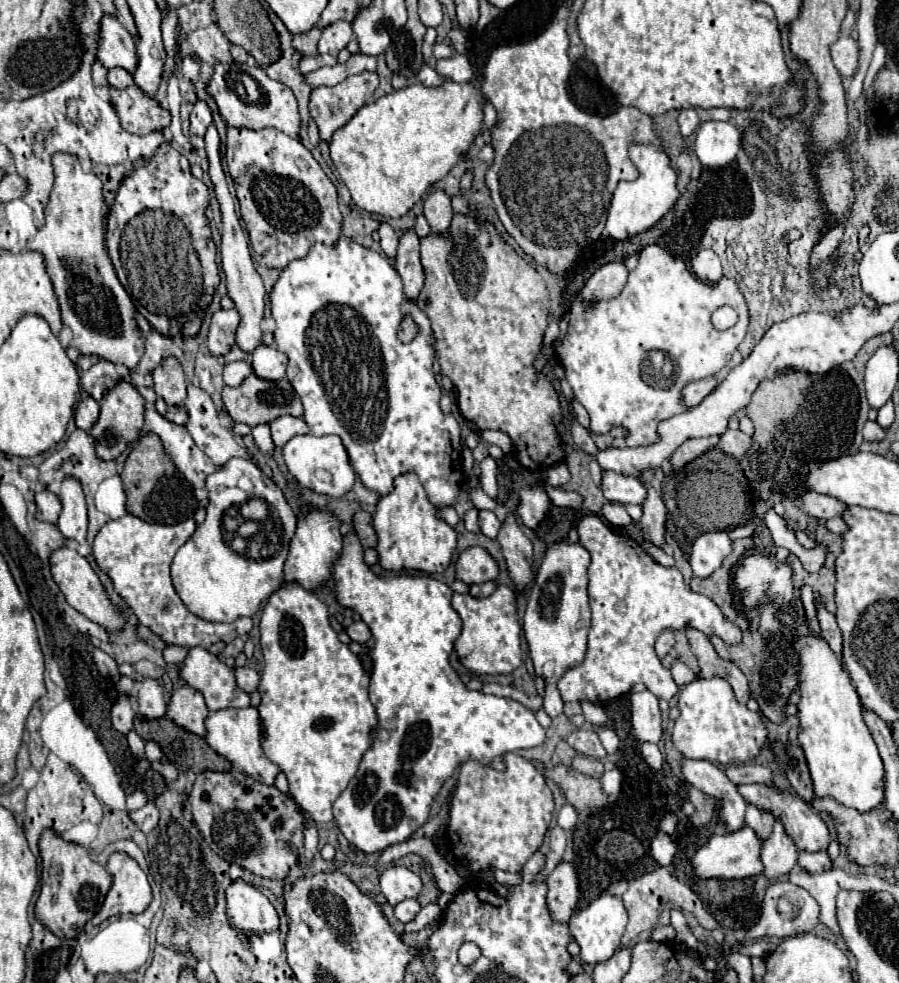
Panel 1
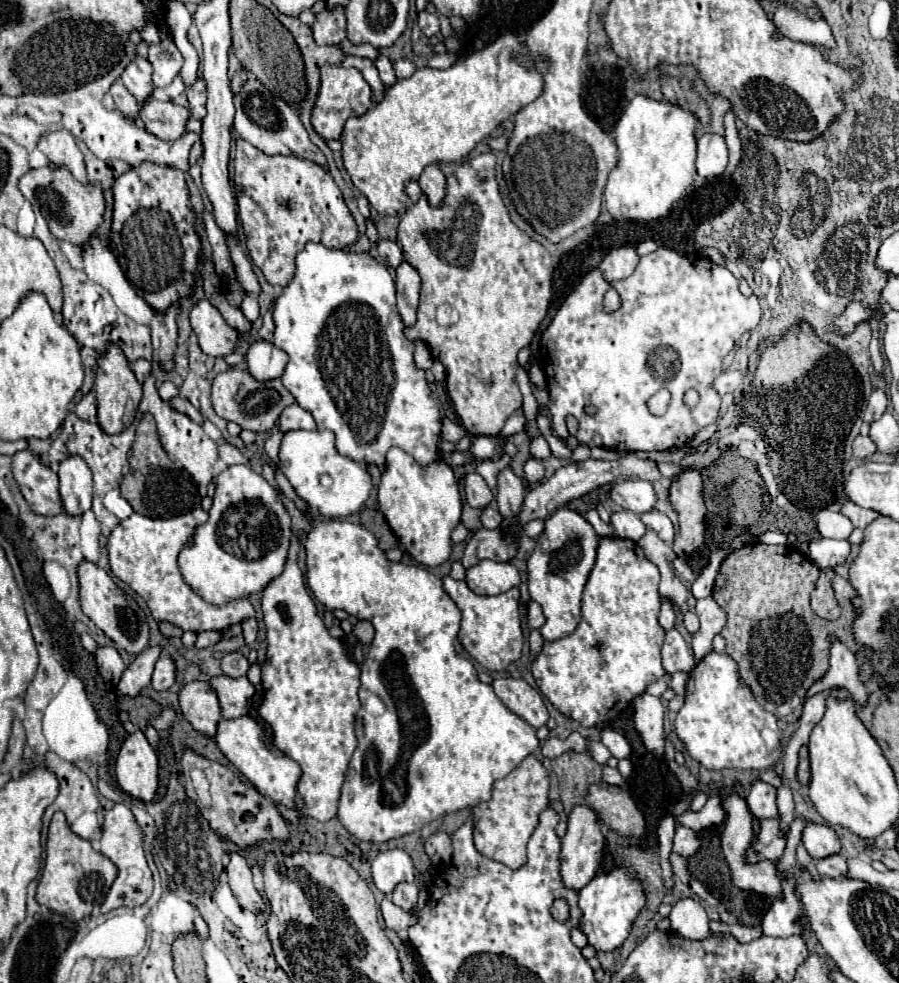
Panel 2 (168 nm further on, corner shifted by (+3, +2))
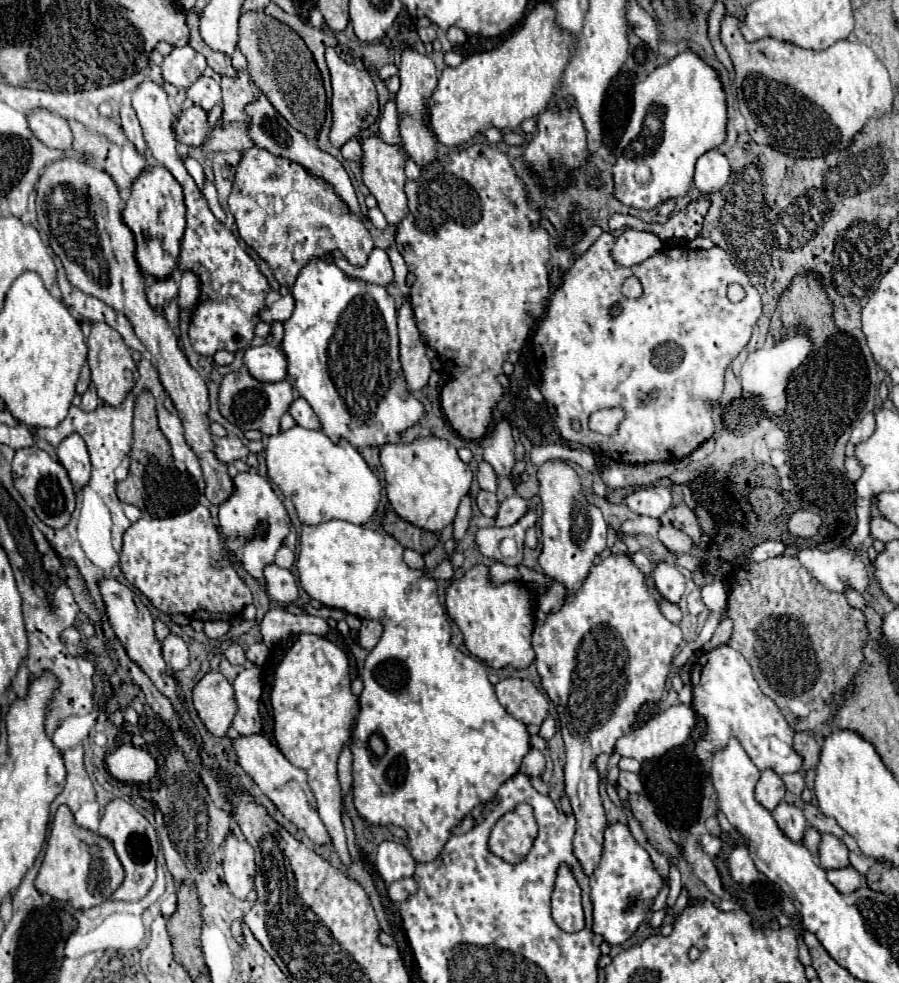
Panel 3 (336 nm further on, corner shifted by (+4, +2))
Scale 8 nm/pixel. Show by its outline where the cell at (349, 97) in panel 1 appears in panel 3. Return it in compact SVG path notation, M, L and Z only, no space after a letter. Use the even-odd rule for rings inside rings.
M334 48L326 50L326 64L332 74L332 130L330 142L336 148L342 148L350 138L356 138L362 130L370 128L380 118L380 106L376 98L376 86L366 68L344 62Z

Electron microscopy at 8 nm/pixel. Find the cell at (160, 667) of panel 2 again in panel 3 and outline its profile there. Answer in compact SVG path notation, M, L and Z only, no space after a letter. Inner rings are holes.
M168 634L164 638L162 654L164 654L164 660L166 660L170 672L178 672L178 670L184 670L188 666L188 656L190 656L188 654L188 646L176 634Z

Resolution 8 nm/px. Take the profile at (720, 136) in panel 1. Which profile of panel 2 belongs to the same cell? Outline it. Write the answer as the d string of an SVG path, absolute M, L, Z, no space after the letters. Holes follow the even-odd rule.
M707 132L697 138L697 172L703 178L721 176L729 164L729 150L725 136Z

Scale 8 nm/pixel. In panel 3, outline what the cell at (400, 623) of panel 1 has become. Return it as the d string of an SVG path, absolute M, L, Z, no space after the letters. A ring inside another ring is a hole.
M328 520L324 524L316 524L316 526L302 526L302 534L300 534L300 556L298 556L298 578L302 588L308 592L310 598L322 602L328 608L338 608L344 610L348 614L356 615L362 620L380 620L384 626L384 634L380 638L380 642L370 650L366 662L364 662L364 672L362 672L362 682L364 682L364 690L360 696L360 714L356 720L356 728L354 728L354 738L352 738L352 754L354 754L354 762L352 762L352 776L354 776L354 806L358 810L358 814L368 820L370 824L394 824L406 830L408 834L408 844L410 844L410 852L418 862L432 862L440 850L444 848L444 844L448 842L448 838L452 836L452 830L464 820L464 816L468 812L472 812L476 806L488 802L496 790L510 780L520 764L522 758L528 754L530 750L530 736L526 732L526 726L522 722L518 722L516 718L512 718L504 706L498 702L496 694L494 694L494 686L488 680L488 672L484 668L484 664L464 652L460 652L456 646L450 644L450 624L444 616L444 608L438 602L438 592L436 592L436 580L434 578L424 578L420 570L412 570L406 566L406 562L402 560L402 552L404 548L388 534L384 532L376 532L370 530L366 526L356 526L352 522L346 520Z

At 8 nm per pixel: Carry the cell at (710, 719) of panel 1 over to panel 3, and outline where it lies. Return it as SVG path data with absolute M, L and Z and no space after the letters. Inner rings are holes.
M724 644L704 652L696 660L690 678L694 690L692 708L698 716L704 716L708 732L694 750L702 762L708 762L714 750L720 750L732 736L736 736L758 770L772 768L778 774L792 774L802 770L802 756L792 748L794 730L788 726L776 704L760 690L750 664L738 650Z

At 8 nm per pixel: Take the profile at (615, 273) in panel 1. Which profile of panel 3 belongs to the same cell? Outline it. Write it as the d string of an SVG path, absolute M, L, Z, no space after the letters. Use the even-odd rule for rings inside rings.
M626 228L616 240L612 256L622 266L636 266L654 256L656 252L660 252L662 246L664 246L662 240L654 232Z

